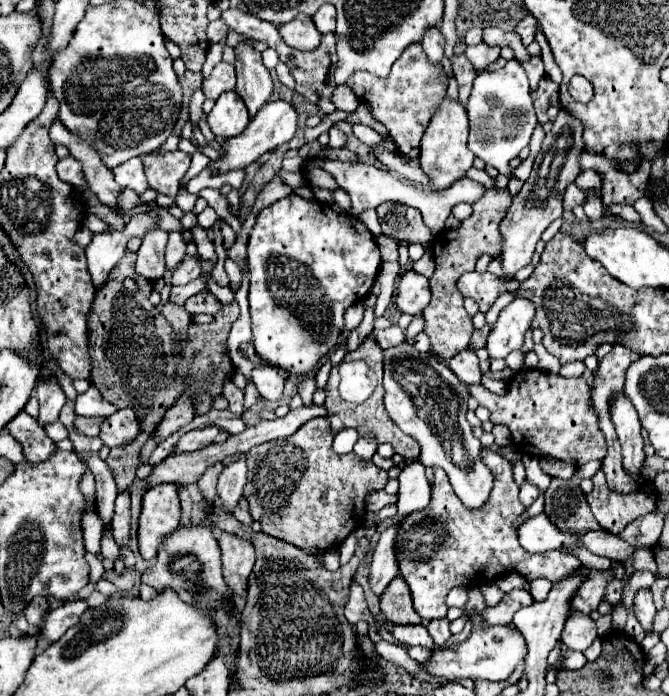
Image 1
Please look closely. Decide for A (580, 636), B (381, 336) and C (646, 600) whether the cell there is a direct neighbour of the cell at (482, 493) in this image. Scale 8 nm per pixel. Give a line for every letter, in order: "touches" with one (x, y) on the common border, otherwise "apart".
A: apart
B: touches (395, 346)
C: apart

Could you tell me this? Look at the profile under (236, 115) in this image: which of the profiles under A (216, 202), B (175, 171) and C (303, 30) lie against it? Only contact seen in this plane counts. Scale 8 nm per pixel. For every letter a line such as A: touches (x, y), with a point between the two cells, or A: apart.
A: apart
B: apart
C: apart

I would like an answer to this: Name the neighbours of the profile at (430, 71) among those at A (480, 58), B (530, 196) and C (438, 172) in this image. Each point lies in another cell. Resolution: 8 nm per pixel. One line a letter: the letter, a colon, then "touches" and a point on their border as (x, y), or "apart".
A: apart
B: apart
C: touches (427, 125)

